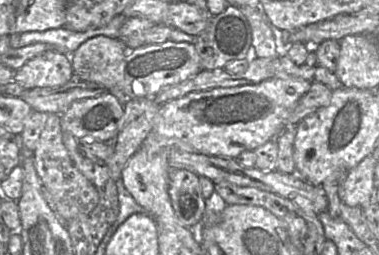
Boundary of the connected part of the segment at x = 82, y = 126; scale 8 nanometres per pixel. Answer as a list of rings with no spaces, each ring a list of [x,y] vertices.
[[[110,92],[96,97],[74,101],[69,108],[61,114],[62,132],[71,133],[77,139],[111,141],[116,135],[119,122],[124,114],[124,105]]]

